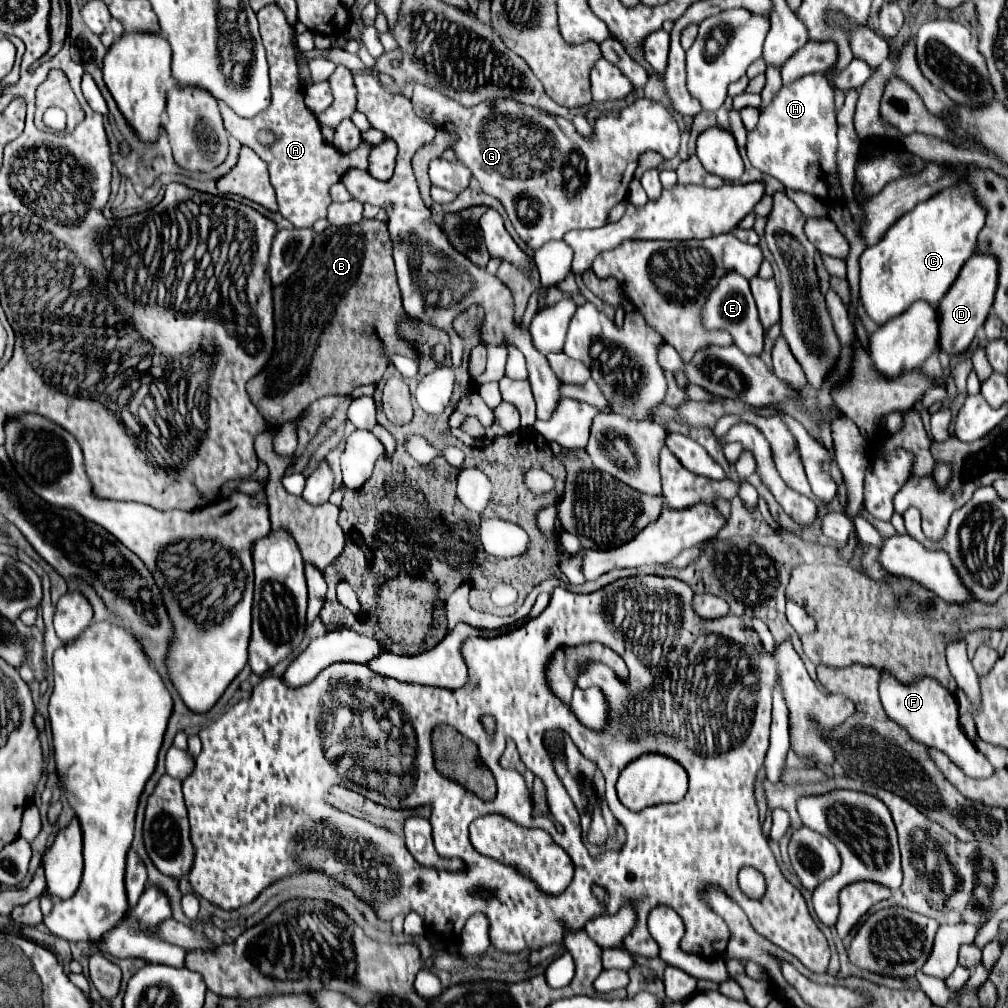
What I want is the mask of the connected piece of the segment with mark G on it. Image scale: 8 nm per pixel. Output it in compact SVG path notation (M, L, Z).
M414 86L412 104L420 118L456 136L452 144L456 160L470 168L486 194L496 196L504 204L516 232L532 248L540 248L550 240L562 240L574 228L600 228L608 224L610 210L628 194L638 158L653 150L664 159L672 159L680 146L675 119L660 102L647 98L634 101L618 118L598 118L592 140L584 140L570 120L552 116L540 108L528 108L528 104L516 104L516 100L494 100L492 104L476 104L468 110L460 108L460 114L436 114L436 100L430 98L430 88Z

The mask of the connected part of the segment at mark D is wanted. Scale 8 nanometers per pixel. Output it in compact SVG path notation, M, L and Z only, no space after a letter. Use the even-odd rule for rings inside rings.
M986 254L972 256L962 266L956 282L950 286L944 298L936 304L936 312L940 312L940 344L938 344L940 352L958 354L970 346L978 328L984 324L990 312L994 292L996 292L996 282L998 282L998 268L992 256L986 256Z

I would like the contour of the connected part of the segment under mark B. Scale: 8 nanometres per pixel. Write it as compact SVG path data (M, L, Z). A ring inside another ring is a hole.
M362 218L360 224L326 228L316 236L314 246L306 254L296 274L274 288L276 346L268 366L246 384L252 404L268 422L282 424L302 414L312 400L328 394L348 396L356 386L378 384L390 364L390 356L400 354L420 362L418 346L400 336L400 320L418 322L416 318L404 314L392 264L392 238L388 232L388 222L378 218Z

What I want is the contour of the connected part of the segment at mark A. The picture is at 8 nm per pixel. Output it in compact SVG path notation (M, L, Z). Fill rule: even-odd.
M266 4L256 12L260 22L260 36L266 48L266 58L270 66L270 86L272 86L272 104L256 114L254 118L242 118L232 112L222 100L218 102L224 126L228 134L232 134L240 144L248 144L266 164L270 172L270 182L276 190L278 198L278 210L284 218L288 218L296 228L310 228L316 220L326 218L326 210L330 206L330 186L342 178L344 172L352 168L368 170L368 152L372 150L372 144L362 140L352 152L336 152L332 144L326 144L320 134L320 122L318 118L306 108L304 104L304 86L300 84L298 72L298 52L304 56L306 62L312 58L326 58L332 48L344 48L348 38L344 34L330 36L330 48L328 50L310 50L302 52L296 44L296 30L288 24L286 14L276 4ZM268 130L276 136L274 144L264 146L258 142L258 132Z

